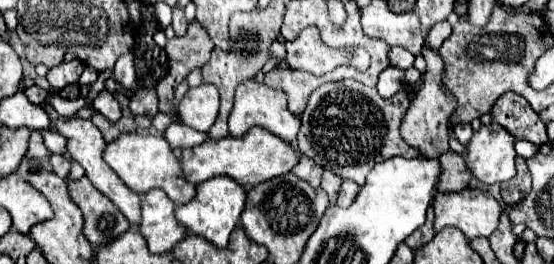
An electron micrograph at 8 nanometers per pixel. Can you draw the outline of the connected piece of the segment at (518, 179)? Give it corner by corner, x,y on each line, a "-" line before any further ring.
522,157
516,159
516,167
518,167
516,177
512,177
512,181
504,181
502,185
502,199
506,205
518,205
532,191
532,179

